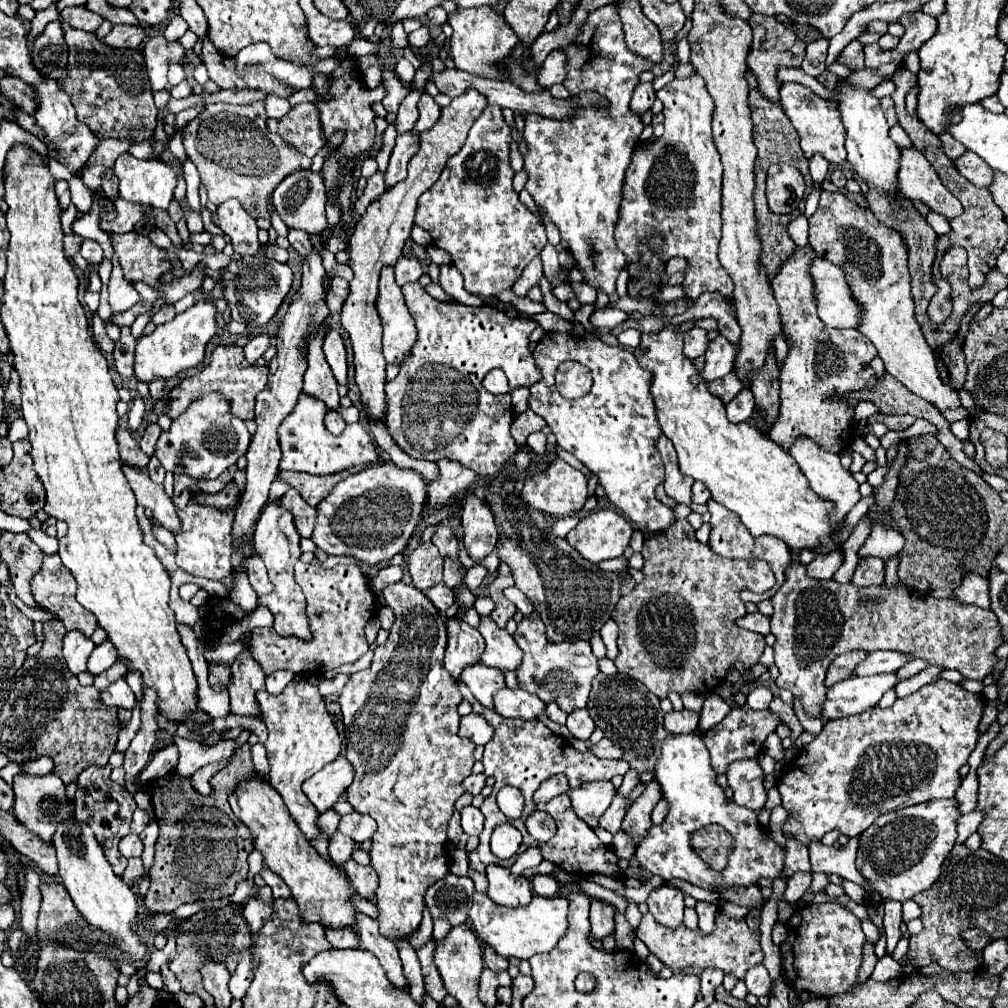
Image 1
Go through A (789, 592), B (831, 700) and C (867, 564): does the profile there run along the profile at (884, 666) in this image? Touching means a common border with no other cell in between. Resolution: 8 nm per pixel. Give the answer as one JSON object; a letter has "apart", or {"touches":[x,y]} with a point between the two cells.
{"A":{"touches":[892,650]},"B":{"touches":[874,675]},"C":"apart"}

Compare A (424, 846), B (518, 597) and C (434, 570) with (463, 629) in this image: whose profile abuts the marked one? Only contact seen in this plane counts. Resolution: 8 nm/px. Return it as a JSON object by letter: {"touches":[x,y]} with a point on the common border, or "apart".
{"A":{"touches":[444,653]},"B":"apart","C":"apart"}

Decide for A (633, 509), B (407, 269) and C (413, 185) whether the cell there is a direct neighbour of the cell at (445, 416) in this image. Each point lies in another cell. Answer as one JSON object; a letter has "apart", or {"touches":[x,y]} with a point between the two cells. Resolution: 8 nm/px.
{"A":{"touches":[538,366]},"B":{"touches":[409,282]},"C":{"touches":[385,401]}}

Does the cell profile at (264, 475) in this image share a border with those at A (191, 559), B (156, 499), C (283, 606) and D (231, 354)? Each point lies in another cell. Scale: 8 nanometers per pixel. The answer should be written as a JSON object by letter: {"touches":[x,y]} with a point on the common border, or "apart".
{"A":{"touches":[232,526]},"B":"apart","C":{"touches":[254,530]},"D":{"touches":[260,391]}}

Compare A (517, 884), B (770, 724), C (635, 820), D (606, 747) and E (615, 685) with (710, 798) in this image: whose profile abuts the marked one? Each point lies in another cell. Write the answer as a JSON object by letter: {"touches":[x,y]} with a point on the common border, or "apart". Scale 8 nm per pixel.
{"A":"apart","B":{"touches":[709,754]},"C":{"touches":[659,787]},"D":"apart","E":{"touches":[660,750]}}

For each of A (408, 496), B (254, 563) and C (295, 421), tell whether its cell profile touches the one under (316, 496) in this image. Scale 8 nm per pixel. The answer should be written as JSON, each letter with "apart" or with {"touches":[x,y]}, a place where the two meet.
{"A":{"touches":[336,483]},"B":"apart","C":{"touches":[320,475]}}

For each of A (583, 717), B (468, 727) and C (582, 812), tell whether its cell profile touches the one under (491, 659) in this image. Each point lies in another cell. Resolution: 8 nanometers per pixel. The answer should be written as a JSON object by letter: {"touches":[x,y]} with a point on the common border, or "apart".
{"A":"apart","B":"apart","C":"apart"}

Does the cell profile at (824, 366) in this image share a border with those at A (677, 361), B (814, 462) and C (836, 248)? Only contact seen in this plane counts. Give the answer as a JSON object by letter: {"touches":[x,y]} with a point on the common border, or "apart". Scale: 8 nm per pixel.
{"A":{"touches":[778,444]},"B":{"touches":[815,441]},"C":{"touches":[867,339]}}

